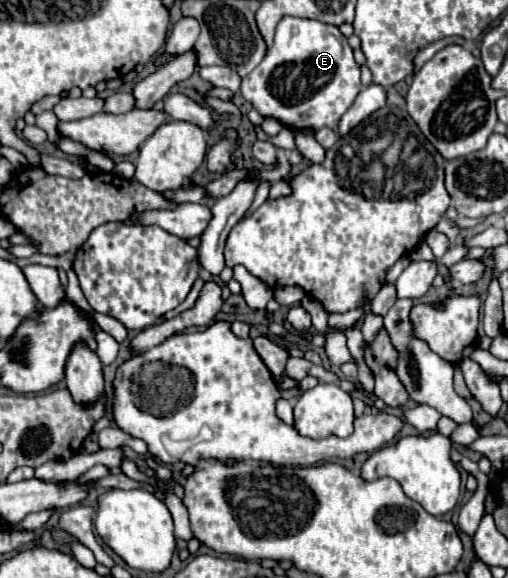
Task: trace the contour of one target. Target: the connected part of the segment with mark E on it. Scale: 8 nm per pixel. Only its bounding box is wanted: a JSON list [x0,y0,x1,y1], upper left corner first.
[240,17,360,133]

